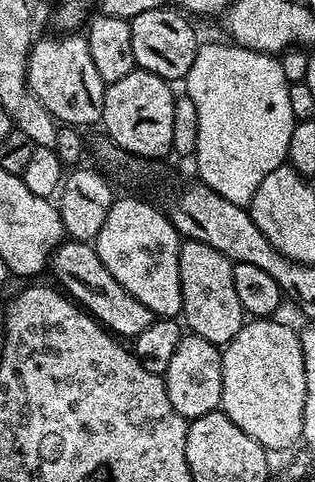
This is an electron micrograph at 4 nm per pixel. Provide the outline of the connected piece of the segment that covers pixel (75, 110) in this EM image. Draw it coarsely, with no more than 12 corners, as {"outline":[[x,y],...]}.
{"outline":[[84,33],[41,38],[26,80],[58,123],[97,126],[107,83]]}

